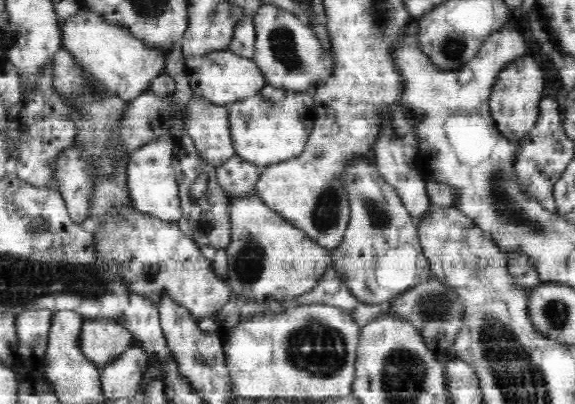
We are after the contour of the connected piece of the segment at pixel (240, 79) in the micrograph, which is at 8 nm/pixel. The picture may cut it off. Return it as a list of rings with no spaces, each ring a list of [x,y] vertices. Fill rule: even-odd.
[[[228,49],[211,51],[199,56],[185,56],[185,61],[185,72],[189,77],[193,94],[205,96],[215,104],[231,105],[237,100],[253,96],[267,84],[260,67],[252,59],[237,55]]]

